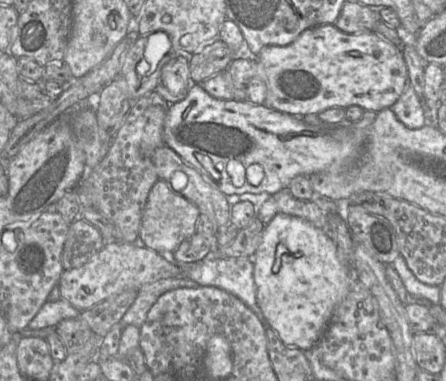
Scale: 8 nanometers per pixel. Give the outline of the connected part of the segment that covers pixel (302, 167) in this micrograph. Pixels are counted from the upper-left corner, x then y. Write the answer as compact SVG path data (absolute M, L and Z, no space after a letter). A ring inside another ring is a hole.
M192 84L182 101L169 106L164 121L163 139L166 146L197 169L203 178L224 196L250 193L266 197L288 188L297 176L309 177L319 172L339 174L351 168L365 149L377 113L364 111L359 121L342 124L331 131L323 131L306 124L302 117L276 111L264 104L216 99L209 95L202 85ZM232 162L241 163L245 169L245 183L241 187L234 186L228 174L228 166Z

